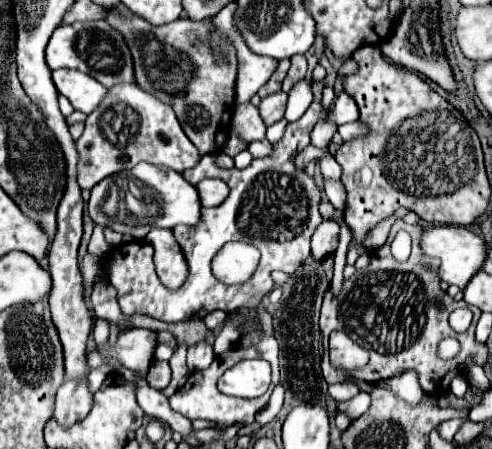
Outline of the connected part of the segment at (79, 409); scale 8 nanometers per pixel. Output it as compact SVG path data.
M88 380L64 382L56 392L56 410L54 420L60 426L72 426L86 418L92 406L92 394L88 392Z

